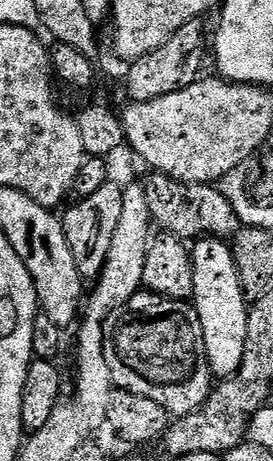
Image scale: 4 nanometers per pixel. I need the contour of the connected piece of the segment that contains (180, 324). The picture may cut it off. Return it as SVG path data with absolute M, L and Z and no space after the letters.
M147 290L135 292L130 302L104 325L104 349L113 385L125 388L130 394L142 394L142 398L150 398L150 402L158 402L169 417L179 418L198 411L212 393L214 377L204 353L202 322L187 300L171 300Z

